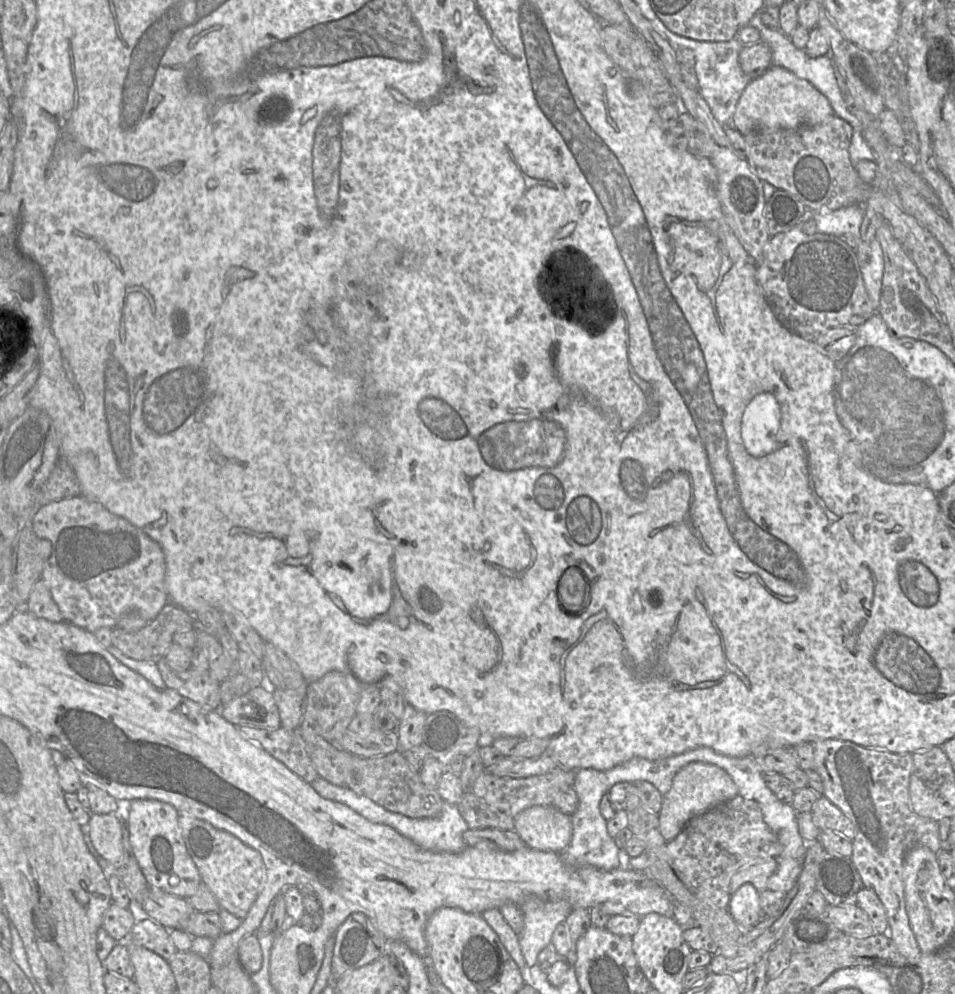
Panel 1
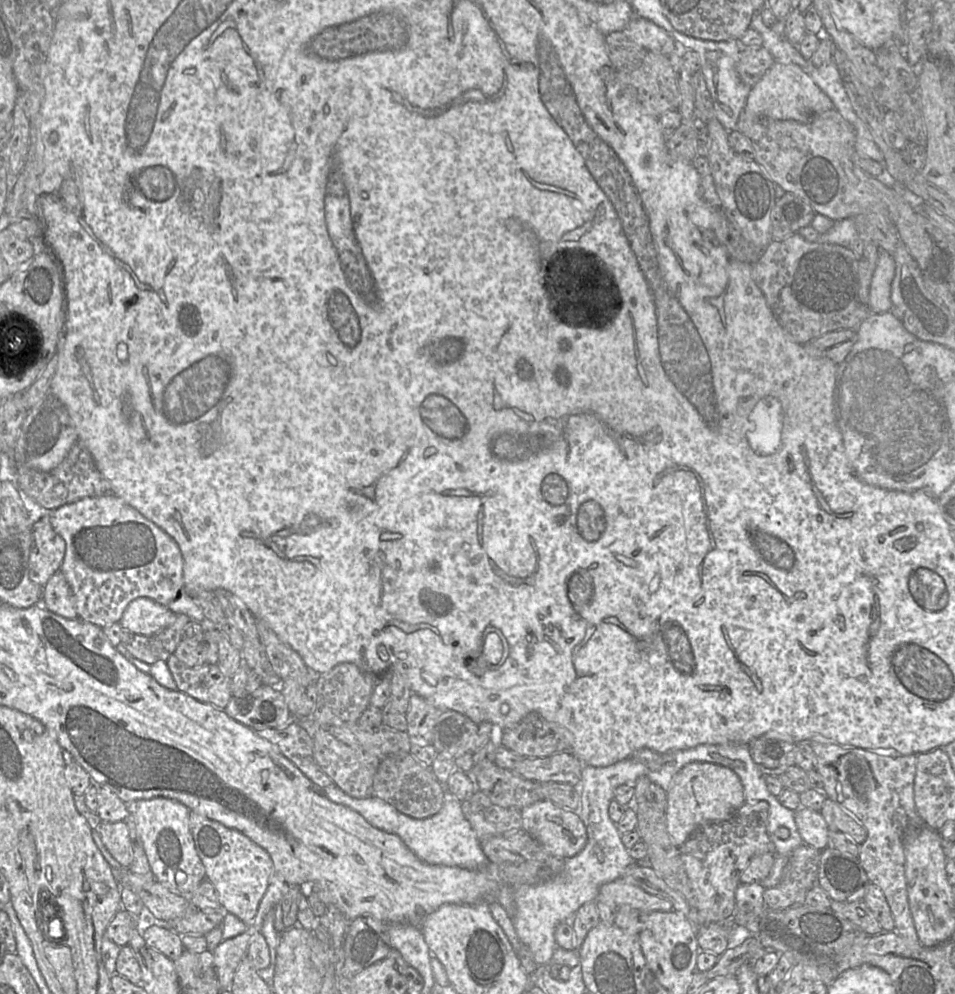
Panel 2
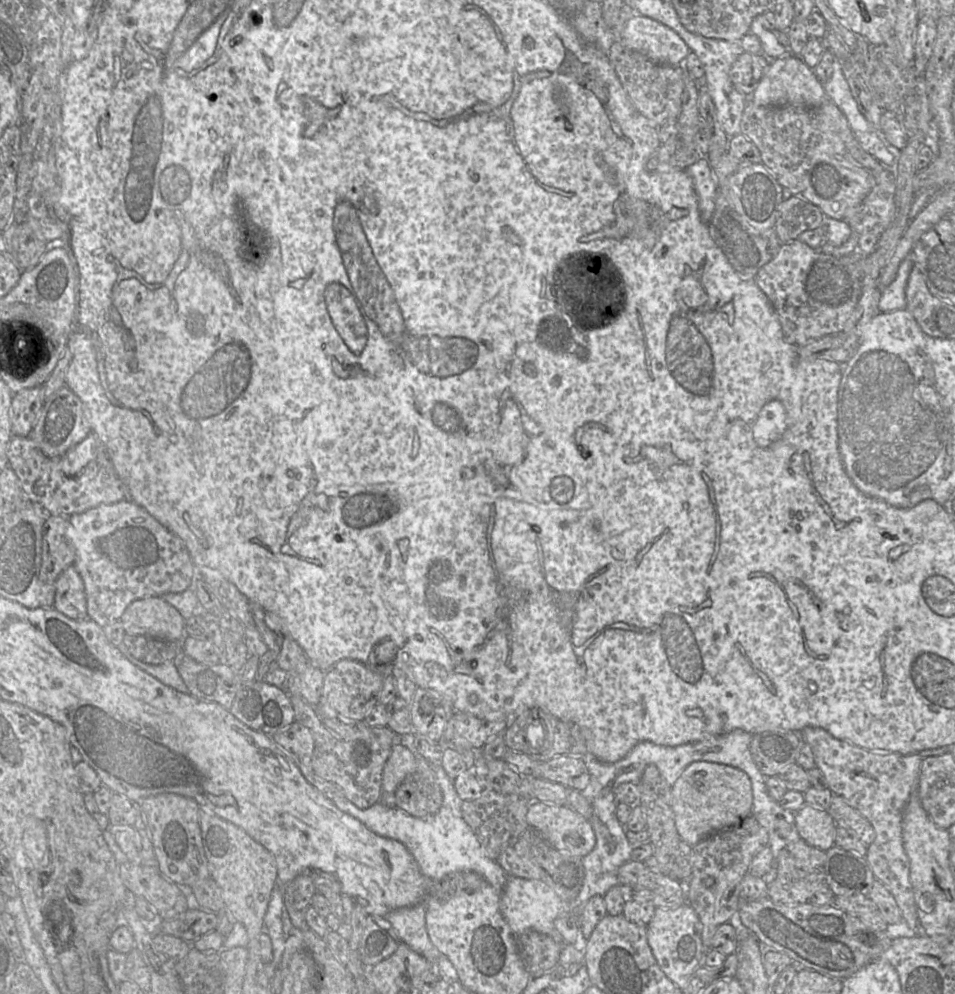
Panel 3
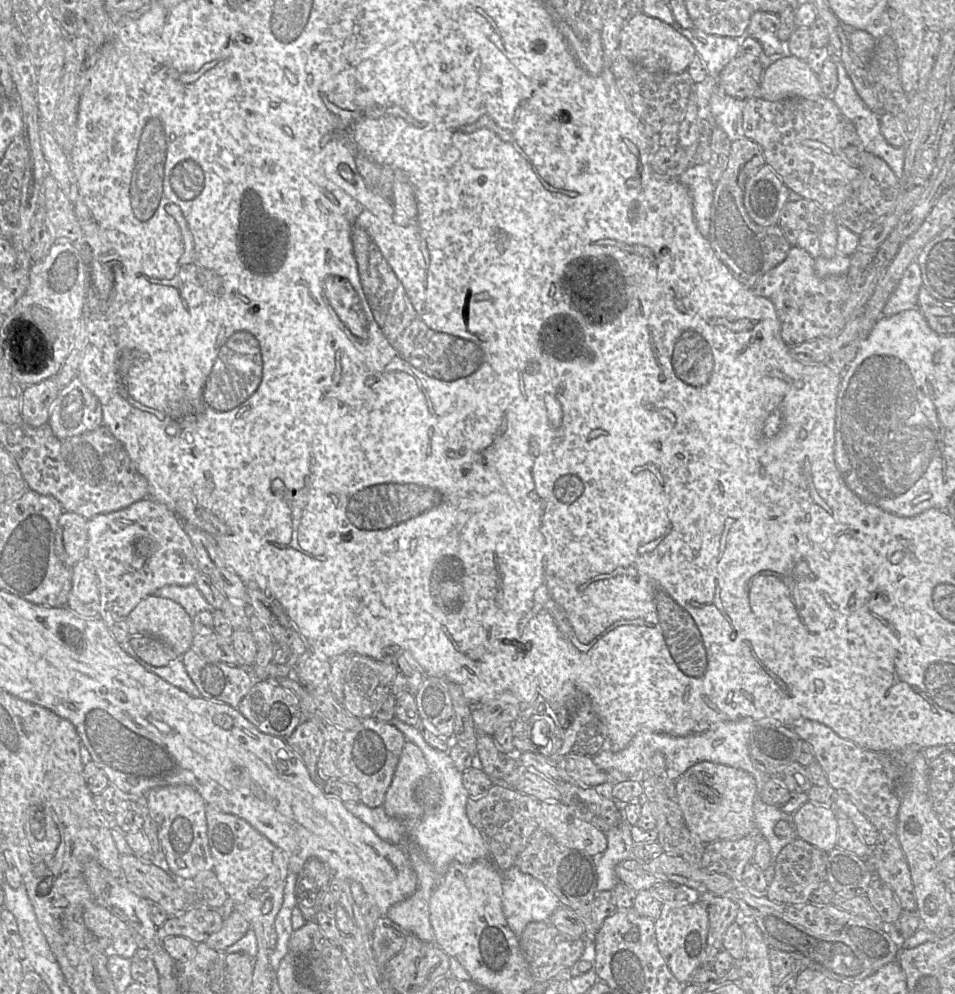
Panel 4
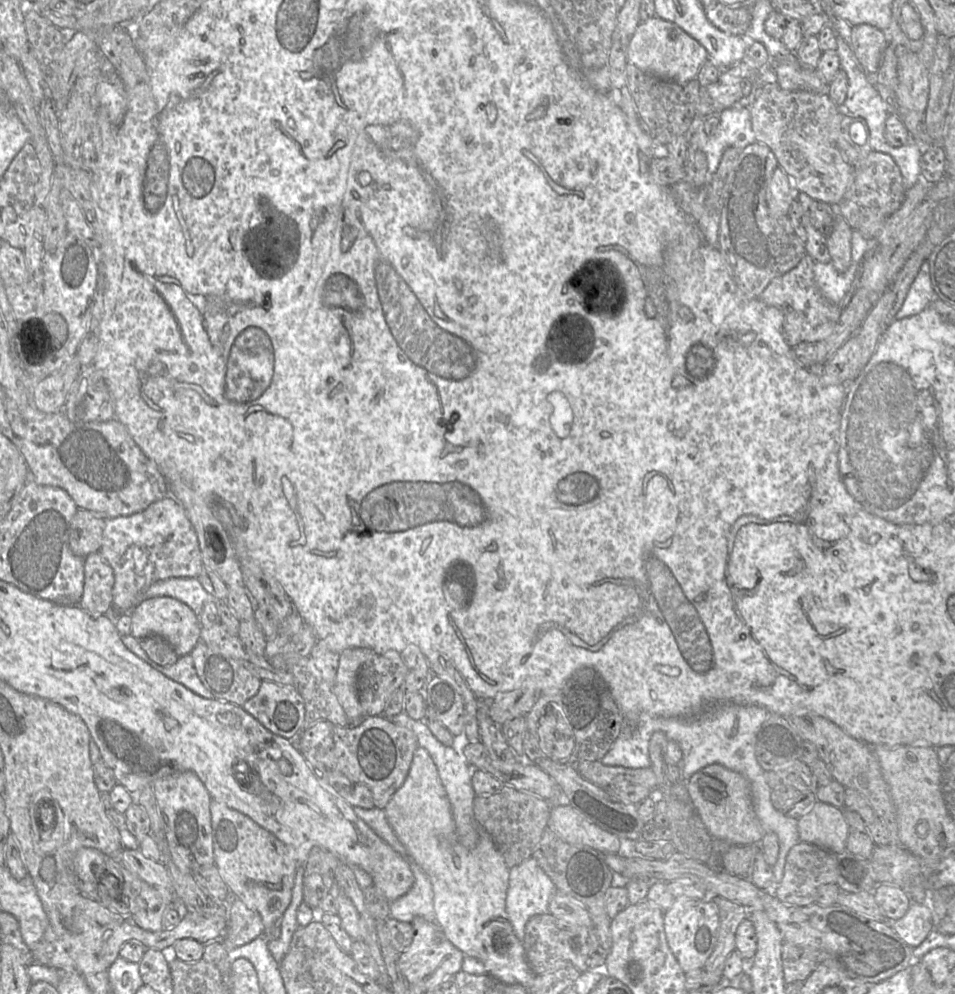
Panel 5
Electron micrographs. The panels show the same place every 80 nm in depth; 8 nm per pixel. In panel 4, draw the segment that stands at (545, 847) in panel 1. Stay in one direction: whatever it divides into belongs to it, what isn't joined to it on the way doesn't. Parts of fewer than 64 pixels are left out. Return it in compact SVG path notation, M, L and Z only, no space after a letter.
M541 802L536 816L538 828L549 833L560 845L594 856L606 850L608 841L606 834L578 817L563 802Z

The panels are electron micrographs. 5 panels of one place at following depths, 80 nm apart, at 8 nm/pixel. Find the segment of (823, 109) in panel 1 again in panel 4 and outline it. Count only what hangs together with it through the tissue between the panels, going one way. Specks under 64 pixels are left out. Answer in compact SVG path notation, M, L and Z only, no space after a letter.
M785 54L765 68L756 95L769 101L791 97L808 98L822 95L822 87L818 76L806 61Z

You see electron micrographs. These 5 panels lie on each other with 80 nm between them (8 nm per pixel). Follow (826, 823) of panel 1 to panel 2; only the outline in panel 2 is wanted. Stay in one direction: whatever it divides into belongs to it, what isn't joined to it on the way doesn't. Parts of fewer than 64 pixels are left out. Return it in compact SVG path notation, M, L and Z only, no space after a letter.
M826 798L819 812L825 819L829 831L842 832L858 845L866 840L865 828L837 802Z

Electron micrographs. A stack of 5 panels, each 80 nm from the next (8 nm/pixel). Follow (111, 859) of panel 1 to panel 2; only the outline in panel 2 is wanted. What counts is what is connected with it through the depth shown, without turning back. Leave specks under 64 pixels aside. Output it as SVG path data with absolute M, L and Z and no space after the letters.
M102 822L98 830L101 841L123 867L128 867L133 860L132 841L126 822Z

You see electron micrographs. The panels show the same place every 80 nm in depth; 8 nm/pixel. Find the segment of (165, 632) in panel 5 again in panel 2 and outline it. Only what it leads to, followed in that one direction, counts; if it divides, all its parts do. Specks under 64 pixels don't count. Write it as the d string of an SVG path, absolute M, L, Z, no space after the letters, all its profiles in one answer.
M136 598L125 609L119 624L129 632L154 635L168 627L175 618L167 606L149 598Z

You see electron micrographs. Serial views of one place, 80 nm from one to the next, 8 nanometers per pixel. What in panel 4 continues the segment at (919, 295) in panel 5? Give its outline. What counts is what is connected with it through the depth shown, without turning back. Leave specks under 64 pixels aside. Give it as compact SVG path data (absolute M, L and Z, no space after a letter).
M914 261L905 270L898 286L883 308L883 316L892 316L917 308L918 294L923 287L921 270Z

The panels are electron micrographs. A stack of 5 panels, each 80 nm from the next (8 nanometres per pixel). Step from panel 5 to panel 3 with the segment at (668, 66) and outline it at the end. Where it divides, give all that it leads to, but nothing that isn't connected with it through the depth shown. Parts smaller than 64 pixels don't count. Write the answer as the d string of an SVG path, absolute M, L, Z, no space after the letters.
M640 14L628 17L620 31L619 40L626 47L663 65L683 66L691 52L685 41L673 29Z

